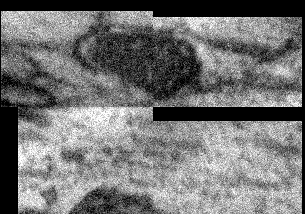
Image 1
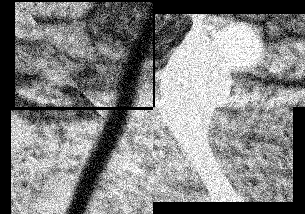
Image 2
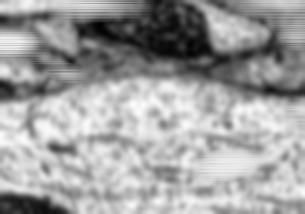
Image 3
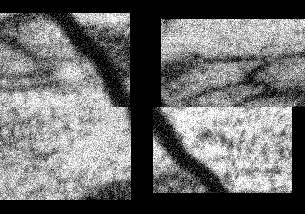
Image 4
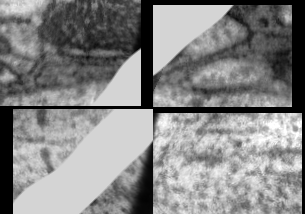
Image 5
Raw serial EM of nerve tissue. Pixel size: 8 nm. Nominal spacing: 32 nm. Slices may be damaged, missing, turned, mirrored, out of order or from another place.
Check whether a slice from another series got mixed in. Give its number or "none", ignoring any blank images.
none

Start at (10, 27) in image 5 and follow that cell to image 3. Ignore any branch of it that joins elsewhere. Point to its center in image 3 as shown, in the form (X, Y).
(60, 32)

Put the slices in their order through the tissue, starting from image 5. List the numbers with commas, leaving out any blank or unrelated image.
5, 3, 2, 1, 4

